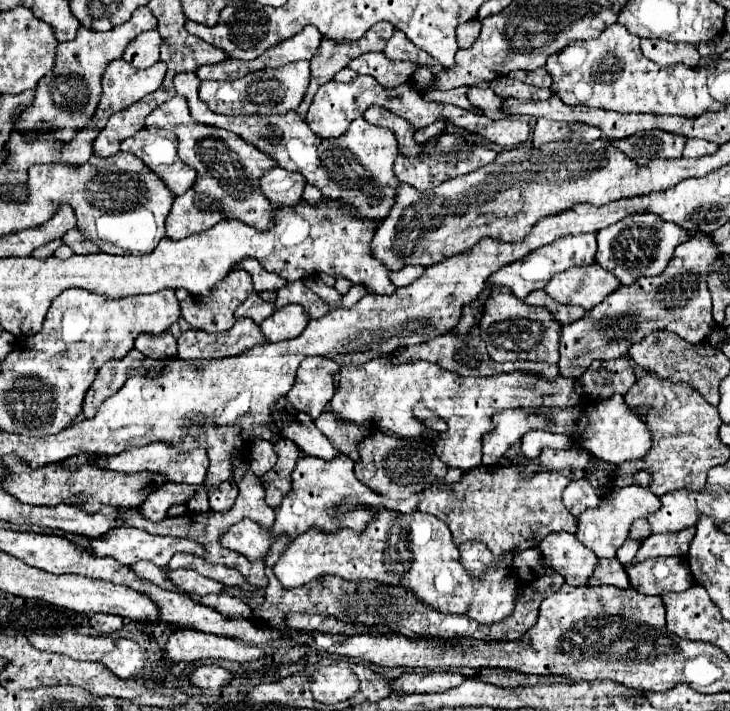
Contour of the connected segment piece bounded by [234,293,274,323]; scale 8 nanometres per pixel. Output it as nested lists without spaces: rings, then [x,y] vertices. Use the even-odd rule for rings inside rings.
[[[252,293],[236,311],[234,317],[250,317],[254,323],[262,323],[262,319],[266,319],[268,315],[272,315],[274,305],[266,303],[264,299],[260,299],[258,293]]]

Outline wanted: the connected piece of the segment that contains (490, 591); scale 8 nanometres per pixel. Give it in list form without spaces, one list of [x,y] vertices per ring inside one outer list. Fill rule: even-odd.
[[[382,511],[362,535],[354,535],[354,531],[336,531],[330,535],[306,531],[306,535],[298,535],[286,547],[272,569],[284,589],[300,587],[324,575],[336,575],[346,581],[372,579],[386,585],[398,585],[410,589],[416,599],[440,613],[466,615],[482,625],[492,625],[510,617],[518,595],[518,579],[512,565],[498,563],[486,567],[486,573],[480,579],[474,579],[460,561],[460,551],[450,537],[448,525],[422,511],[410,515]]]

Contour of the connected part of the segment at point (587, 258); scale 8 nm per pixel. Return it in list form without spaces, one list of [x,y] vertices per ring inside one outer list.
[[[586,233],[586,235],[578,235],[578,237],[560,237],[560,239],[556,239],[554,243],[544,245],[544,247],[532,251],[532,253],[526,255],[524,259],[514,261],[514,263],[502,267],[500,271],[492,273],[490,279],[488,279],[488,283],[486,283],[486,289],[484,289],[484,291],[478,295],[478,299],[474,301],[474,307],[482,309],[484,303],[490,299],[494,287],[508,287],[520,301],[524,301],[532,291],[544,289],[546,283],[548,283],[556,273],[562,273],[562,271],[566,271],[566,269],[570,269],[570,267],[576,267],[576,265],[594,263],[594,255],[596,255],[596,233]]]

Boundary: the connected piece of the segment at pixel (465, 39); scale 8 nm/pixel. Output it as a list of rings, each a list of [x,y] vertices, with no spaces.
[[[470,19],[470,21],[466,21],[458,27],[458,45],[460,45],[460,49],[472,47],[472,43],[476,41],[474,33],[478,33],[480,27],[482,27],[482,23],[478,19]]]

